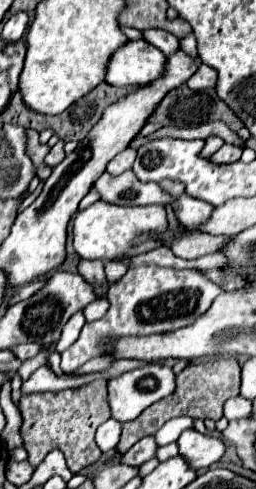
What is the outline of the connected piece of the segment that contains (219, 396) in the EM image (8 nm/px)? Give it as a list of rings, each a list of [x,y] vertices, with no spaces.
[[[212,358],[204,364],[190,364],[186,366],[178,376],[178,386],[174,390],[174,394],[170,398],[164,398],[162,402],[156,402],[154,406],[150,406],[150,410],[146,410],[146,414],[142,414],[140,418],[136,418],[134,422],[126,422],[122,424],[122,438],[116,446],[118,454],[128,452],[138,440],[156,434],[156,430],[168,422],[170,418],[178,418],[178,416],[190,416],[190,418],[200,418],[200,420],[220,420],[222,418],[222,406],[228,398],[238,396],[240,392],[240,364],[236,358]]]

